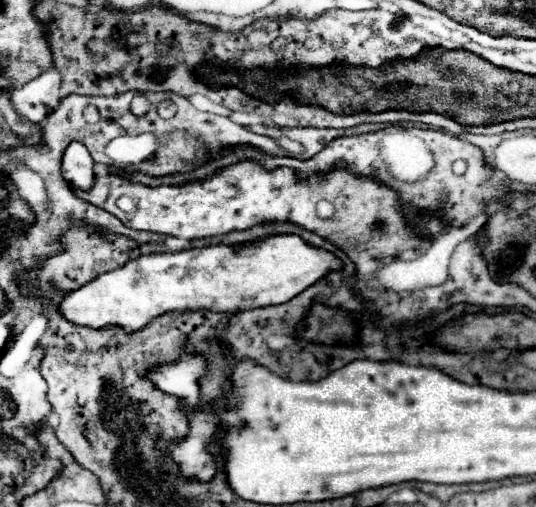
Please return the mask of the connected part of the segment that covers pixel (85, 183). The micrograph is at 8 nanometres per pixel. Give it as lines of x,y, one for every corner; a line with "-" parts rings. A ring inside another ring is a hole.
72,142
62,158
62,176
64,180
80,190
90,190
94,184
94,160
88,154
86,146

